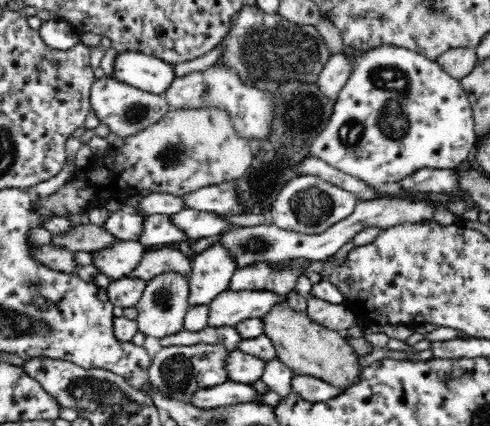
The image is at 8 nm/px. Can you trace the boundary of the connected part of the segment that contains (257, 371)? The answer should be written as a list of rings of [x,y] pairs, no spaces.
[[[229,351],[224,360],[224,370],[232,382],[240,384],[254,384],[262,378],[265,369],[263,359],[240,351]]]

